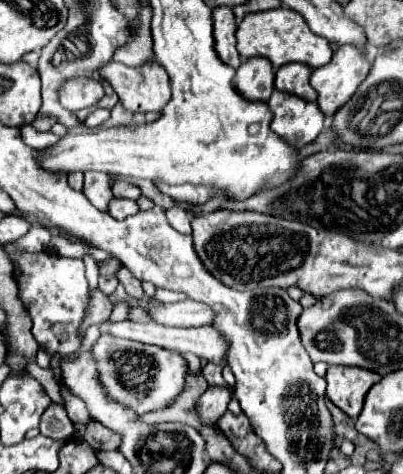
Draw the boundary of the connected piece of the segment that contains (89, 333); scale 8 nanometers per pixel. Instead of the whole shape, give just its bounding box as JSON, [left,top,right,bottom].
[80,325,101,351]

